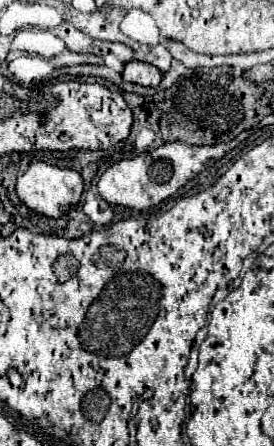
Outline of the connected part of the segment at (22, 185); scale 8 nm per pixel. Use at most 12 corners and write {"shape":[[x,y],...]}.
{"shape":[[44,161],[18,177],[34,213],[66,215],[82,197],[78,171]]}

